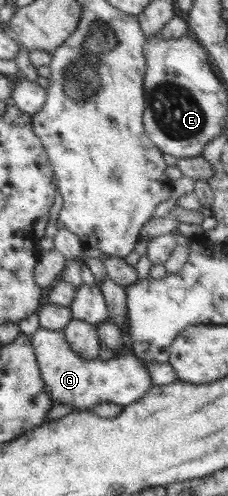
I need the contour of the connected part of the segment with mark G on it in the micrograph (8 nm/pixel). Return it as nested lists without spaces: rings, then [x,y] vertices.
[[[44,327],[31,335],[34,353],[40,368],[40,375],[50,398],[58,404],[72,404],[77,411],[94,408],[102,403],[128,406],[139,401],[152,387],[152,380],[145,362],[128,348],[128,354],[103,359],[80,357],[72,351],[63,330]]]

